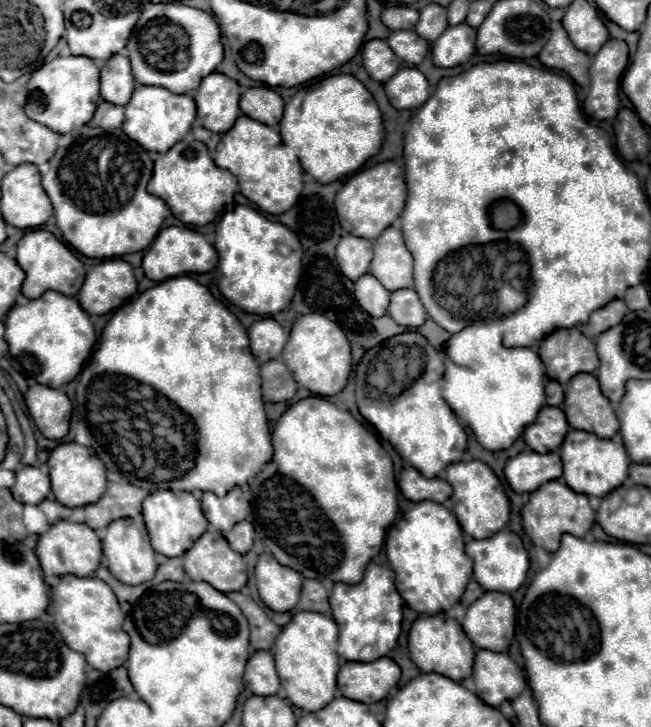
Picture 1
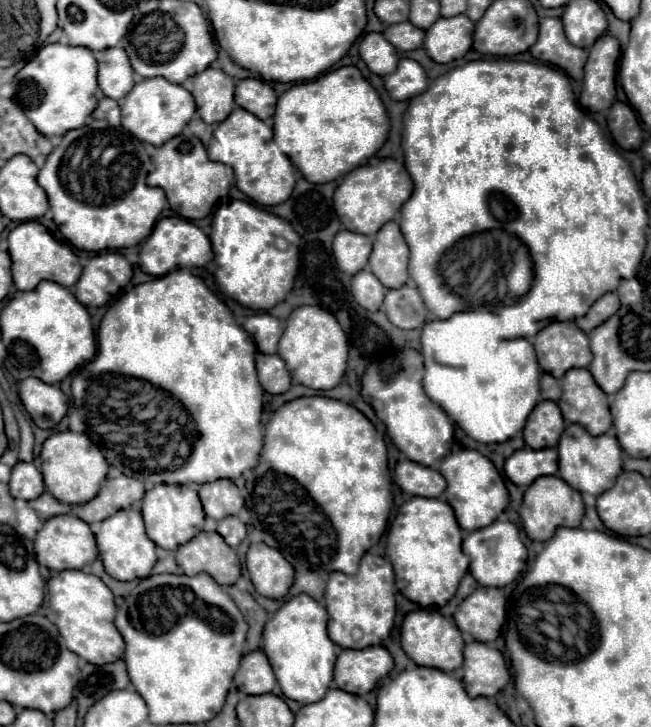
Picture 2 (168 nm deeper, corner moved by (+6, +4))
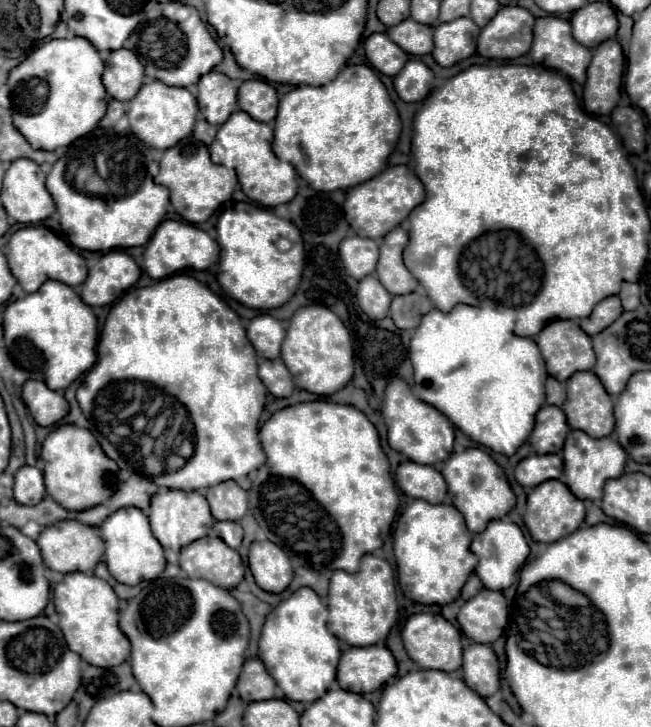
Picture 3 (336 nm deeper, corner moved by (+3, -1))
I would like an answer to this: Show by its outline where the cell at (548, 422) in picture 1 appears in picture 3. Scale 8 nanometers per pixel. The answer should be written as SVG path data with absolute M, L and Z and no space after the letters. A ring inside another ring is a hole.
M543 406L535 418L535 430L529 436L529 444L537 454L559 454L567 432L569 426L563 410L557 406Z

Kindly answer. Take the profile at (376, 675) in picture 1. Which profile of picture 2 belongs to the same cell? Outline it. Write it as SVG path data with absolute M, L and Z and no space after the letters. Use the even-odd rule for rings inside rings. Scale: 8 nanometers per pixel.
M376 645L366 649L344 649L336 659L334 683L338 689L364 695L370 693L392 667L392 655L386 647Z

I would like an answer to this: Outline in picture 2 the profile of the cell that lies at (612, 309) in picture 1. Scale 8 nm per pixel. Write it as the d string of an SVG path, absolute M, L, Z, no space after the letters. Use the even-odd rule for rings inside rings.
M606 293L606 295L602 295L602 297L590 307L590 311L588 311L584 317L576 319L576 325L578 325L584 333L588 333L588 331L592 331L596 325L600 325L600 323L604 323L608 317L612 317L612 313L616 313L616 309L620 309L620 299L618 299L618 295L616 295L616 293Z

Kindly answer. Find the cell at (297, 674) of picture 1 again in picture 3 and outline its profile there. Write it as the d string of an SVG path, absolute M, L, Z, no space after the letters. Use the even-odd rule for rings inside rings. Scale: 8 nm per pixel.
M299 588L289 596L289 600L279 602L271 614L267 616L267 622L261 630L261 640L259 640L259 650L261 650L261 660L267 668L267 672L273 676L277 686L285 692L287 700L295 702L315 702L319 700L331 686L337 674L337 664L339 664L339 640L327 630L327 608L321 602L321 598L311 590L311 588Z

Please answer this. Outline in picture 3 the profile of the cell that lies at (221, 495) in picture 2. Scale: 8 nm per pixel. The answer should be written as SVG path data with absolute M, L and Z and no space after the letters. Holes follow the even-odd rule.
M233 480L207 488L205 498L215 520L241 520L249 508L247 492Z

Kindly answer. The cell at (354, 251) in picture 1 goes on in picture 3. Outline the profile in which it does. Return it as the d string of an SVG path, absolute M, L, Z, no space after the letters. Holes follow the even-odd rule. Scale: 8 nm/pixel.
M349 236L339 244L339 256L343 268L351 278L361 280L367 274L375 272L379 258L379 242L361 236Z

